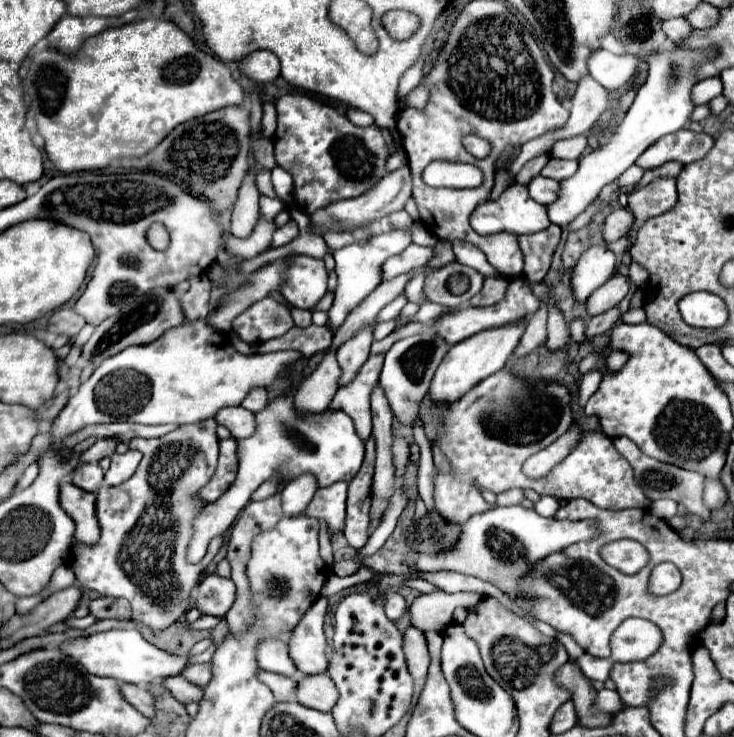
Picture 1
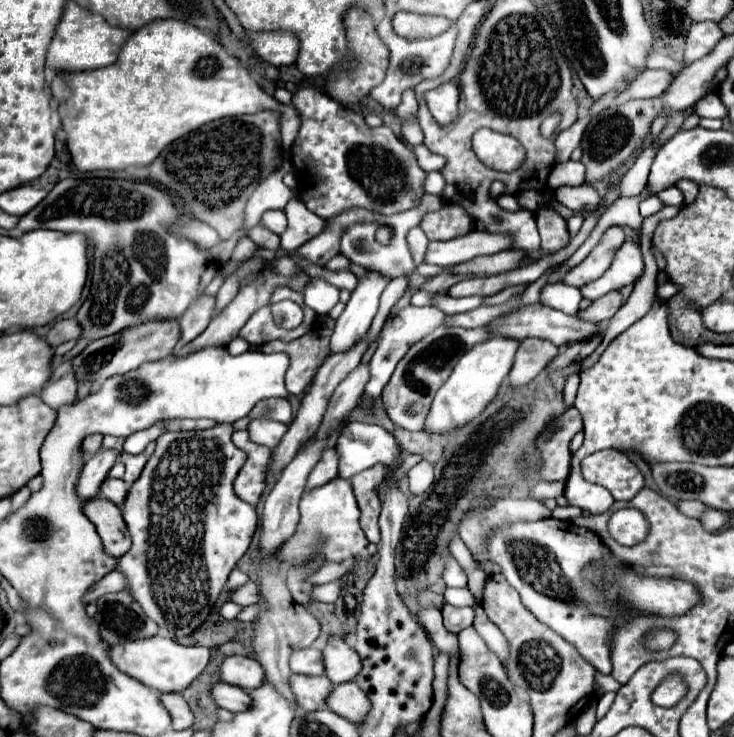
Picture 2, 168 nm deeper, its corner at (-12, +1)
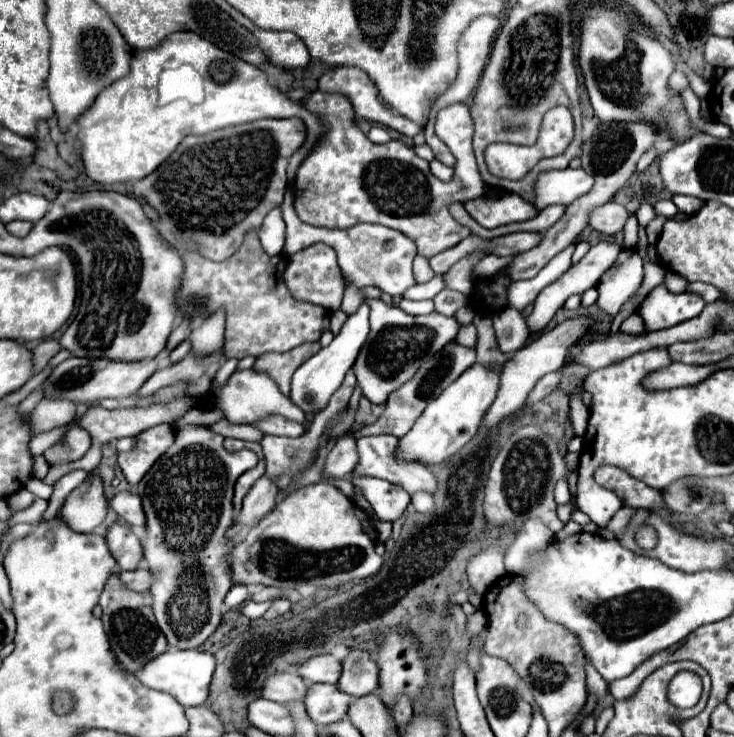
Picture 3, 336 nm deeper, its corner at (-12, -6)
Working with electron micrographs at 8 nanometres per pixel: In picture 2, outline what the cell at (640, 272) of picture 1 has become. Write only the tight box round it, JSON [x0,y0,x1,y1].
[658,188,684,206]

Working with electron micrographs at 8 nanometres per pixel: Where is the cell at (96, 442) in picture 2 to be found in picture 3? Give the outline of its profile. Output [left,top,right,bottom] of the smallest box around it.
[44,427,92,465]

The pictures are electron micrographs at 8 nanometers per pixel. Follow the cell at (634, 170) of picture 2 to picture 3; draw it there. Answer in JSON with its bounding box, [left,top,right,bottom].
[624,213,638,247]

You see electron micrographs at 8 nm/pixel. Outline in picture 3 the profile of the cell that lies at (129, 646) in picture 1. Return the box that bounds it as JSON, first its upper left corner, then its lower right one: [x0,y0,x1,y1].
[136,649,216,707]

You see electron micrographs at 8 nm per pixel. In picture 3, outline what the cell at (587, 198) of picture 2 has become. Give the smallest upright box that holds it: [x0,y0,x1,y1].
[588,201,628,235]

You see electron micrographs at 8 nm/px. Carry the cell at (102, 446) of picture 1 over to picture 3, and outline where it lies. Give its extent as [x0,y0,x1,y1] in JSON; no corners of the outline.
[60,475,108,533]

